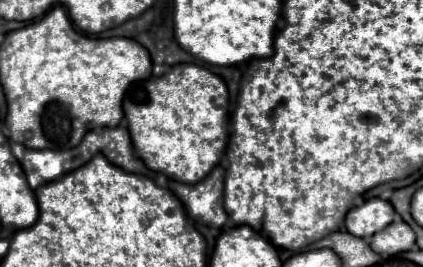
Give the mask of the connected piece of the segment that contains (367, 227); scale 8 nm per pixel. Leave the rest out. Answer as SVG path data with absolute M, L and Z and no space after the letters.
M371 198L363 206L353 208L347 218L345 226L351 234L359 238L369 238L375 232L381 232L385 226L389 226L395 218L395 210L387 200Z

